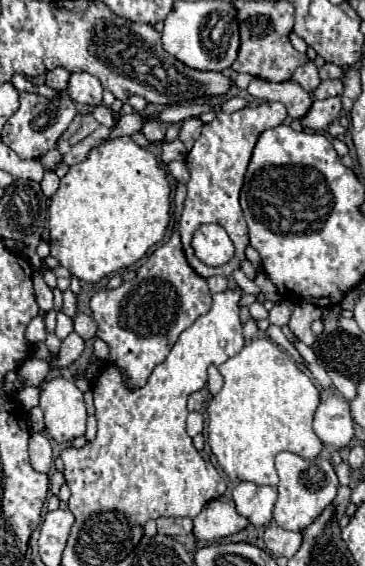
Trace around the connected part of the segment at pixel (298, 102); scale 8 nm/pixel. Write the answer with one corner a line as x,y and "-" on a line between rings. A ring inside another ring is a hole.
252,79
252,83
248,85
248,93
252,97
258,97
258,99
284,103
288,109
288,115
292,119
302,119
312,105
310,93
304,91
296,81
290,81
290,79
282,81
282,83

